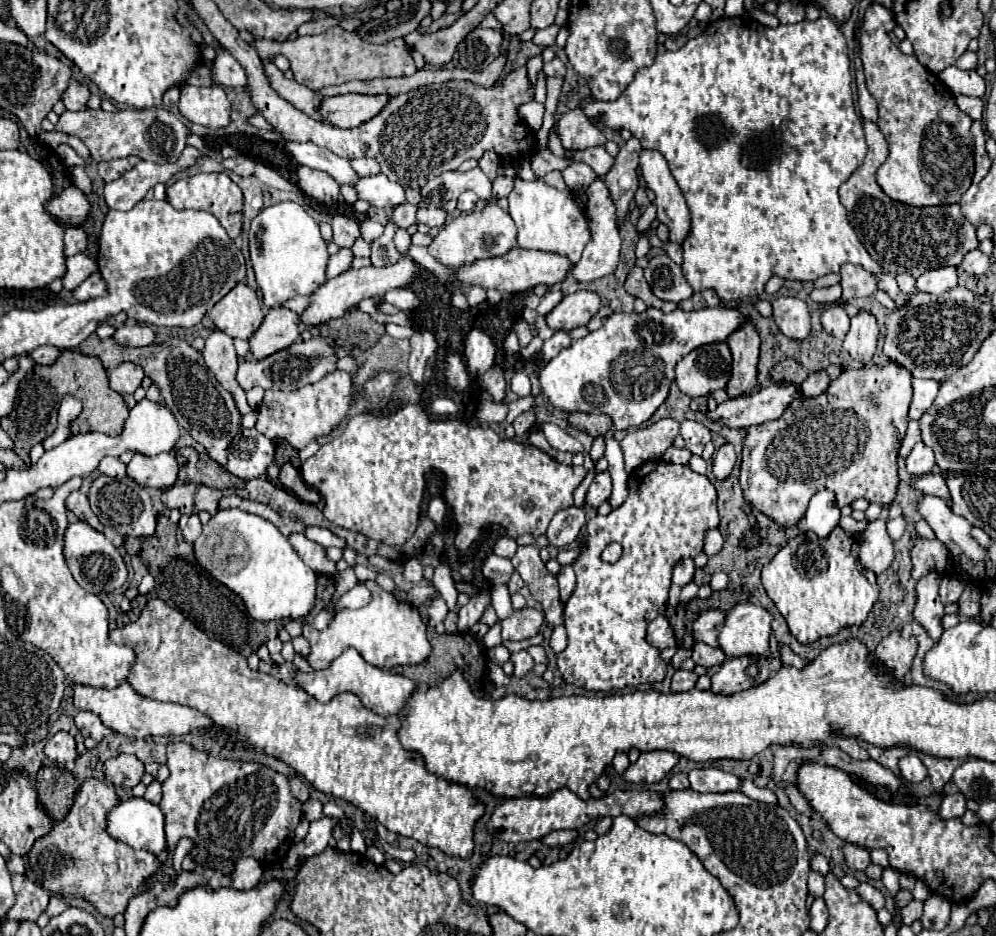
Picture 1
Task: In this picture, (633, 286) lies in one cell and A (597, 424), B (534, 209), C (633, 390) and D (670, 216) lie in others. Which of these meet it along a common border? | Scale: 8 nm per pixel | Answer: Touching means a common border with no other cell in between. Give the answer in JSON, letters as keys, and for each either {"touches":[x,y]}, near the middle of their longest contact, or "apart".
{"A":"apart","B":"apart","C":{"touches":[661,310]},"D":"apart"}

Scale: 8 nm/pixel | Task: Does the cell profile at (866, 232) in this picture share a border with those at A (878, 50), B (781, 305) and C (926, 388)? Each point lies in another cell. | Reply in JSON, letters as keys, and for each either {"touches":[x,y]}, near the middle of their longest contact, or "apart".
{"A":{"touches":[884,191]},"B":"apart","C":"apart"}

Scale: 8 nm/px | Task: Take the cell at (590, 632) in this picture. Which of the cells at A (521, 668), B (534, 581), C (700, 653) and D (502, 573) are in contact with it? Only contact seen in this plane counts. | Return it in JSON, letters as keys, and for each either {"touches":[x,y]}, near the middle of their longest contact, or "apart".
{"A":"apart","B":{"touches":[563,614]},"C":"apart","D":"apart"}

